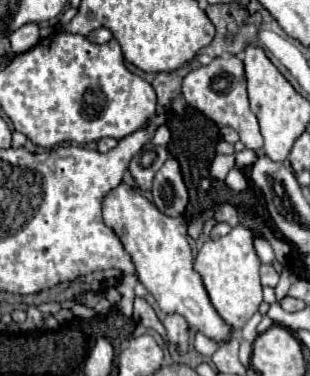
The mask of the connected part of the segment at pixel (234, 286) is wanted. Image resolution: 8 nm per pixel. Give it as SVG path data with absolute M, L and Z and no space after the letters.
M236 225L230 229L228 235L216 241L206 241L194 259L194 269L202 275L212 305L234 331L242 329L262 303L262 285L258 275L261 262L254 251L252 241L254 241L252 231L246 229L244 225Z

